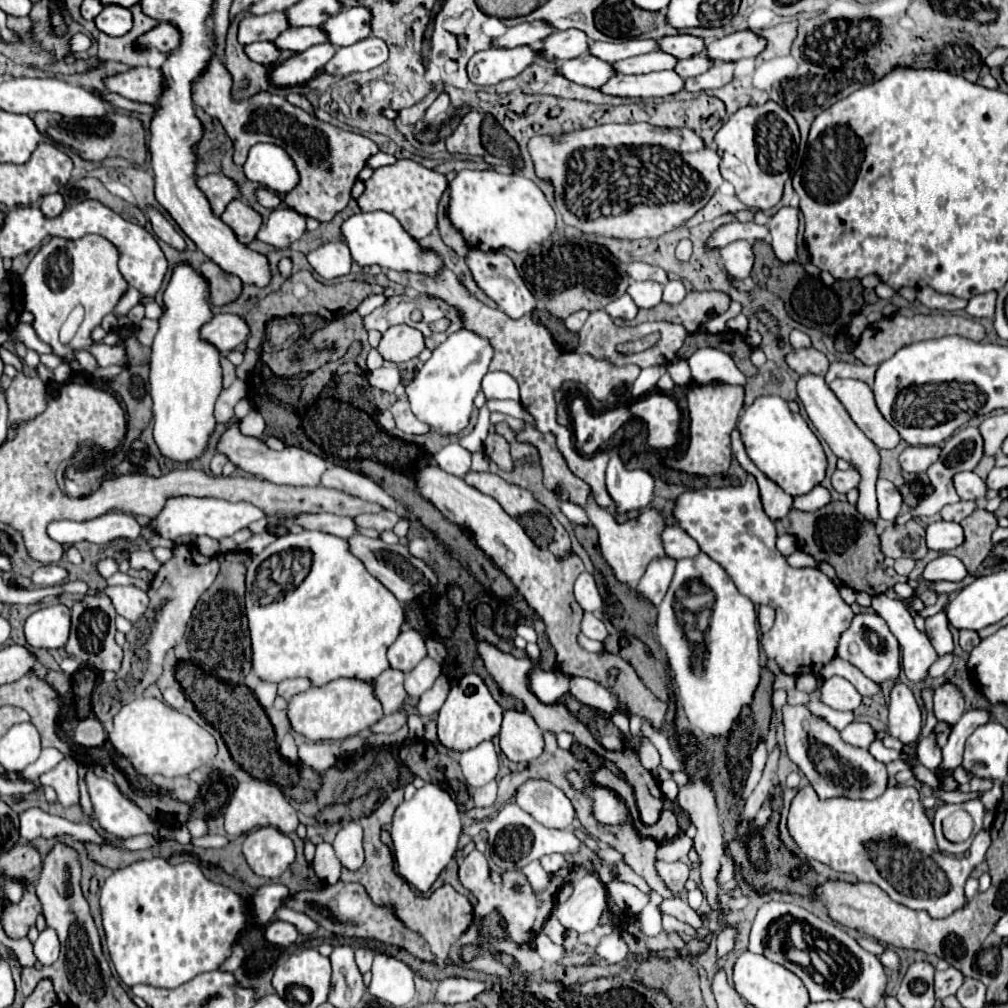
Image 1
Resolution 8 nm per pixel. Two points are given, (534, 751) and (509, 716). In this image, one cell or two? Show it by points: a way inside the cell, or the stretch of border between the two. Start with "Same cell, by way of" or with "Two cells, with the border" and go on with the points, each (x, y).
Same cell, by way of (521, 734)

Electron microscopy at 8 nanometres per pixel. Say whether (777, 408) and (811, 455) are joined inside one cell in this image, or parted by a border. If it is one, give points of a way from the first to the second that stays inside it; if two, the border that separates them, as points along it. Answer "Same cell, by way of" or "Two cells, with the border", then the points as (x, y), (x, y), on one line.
Same cell, by way of (786, 437)

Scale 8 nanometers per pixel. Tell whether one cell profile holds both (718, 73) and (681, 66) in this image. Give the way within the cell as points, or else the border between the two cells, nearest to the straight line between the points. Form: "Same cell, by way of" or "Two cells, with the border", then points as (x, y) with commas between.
Two cells, with the border (685, 80), (687, 78), (703, 75), (704, 73), (706, 73), (706, 71), (708, 71), (708, 69), (710, 69), (710, 67), (712, 67), (713, 62)

